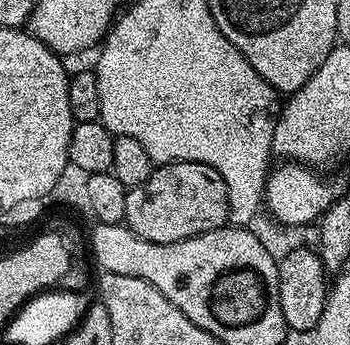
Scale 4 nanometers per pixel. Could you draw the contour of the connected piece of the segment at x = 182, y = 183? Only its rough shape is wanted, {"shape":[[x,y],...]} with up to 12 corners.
{"shape":[[164,163],[126,192],[125,226],[153,243],[225,227],[224,177]]}

